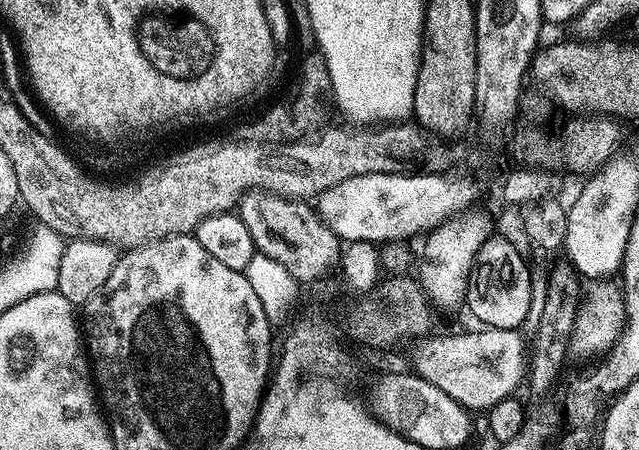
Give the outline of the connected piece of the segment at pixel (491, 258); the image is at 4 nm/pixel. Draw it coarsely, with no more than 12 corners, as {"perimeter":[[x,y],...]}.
{"perimeter":[[505,236],[473,256],[465,304],[489,328],[518,329],[531,274]]}

